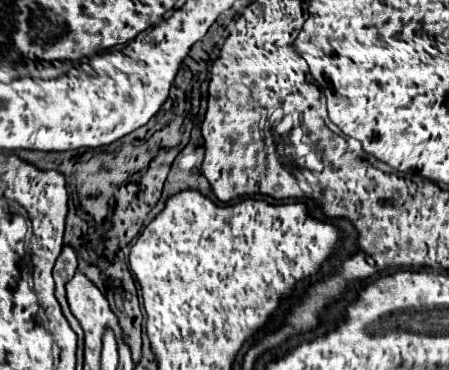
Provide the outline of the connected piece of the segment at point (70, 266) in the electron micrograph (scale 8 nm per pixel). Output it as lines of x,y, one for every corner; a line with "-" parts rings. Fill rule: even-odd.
64,246
62,248
62,254
58,256
56,260
56,266
54,266
54,280
56,280
56,298
62,306
62,312
66,318
72,318
74,314
70,312
70,306
68,306
68,300
66,300
66,282
70,278
74,278
78,270
78,256
74,252
72,246

